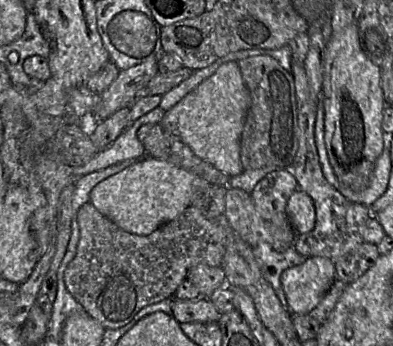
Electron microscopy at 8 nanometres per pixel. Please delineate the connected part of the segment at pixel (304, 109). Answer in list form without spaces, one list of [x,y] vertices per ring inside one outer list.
[[[293,61],[292,75],[294,77],[298,102],[298,149],[289,171],[298,183],[298,190],[308,194],[315,206],[316,221],[313,230],[304,234],[297,234],[293,247],[306,257],[325,257],[335,260],[363,242],[366,222],[374,215],[370,206],[348,200],[338,188],[325,177],[320,163],[315,142],[315,102],[310,95],[310,86],[303,62]]]

